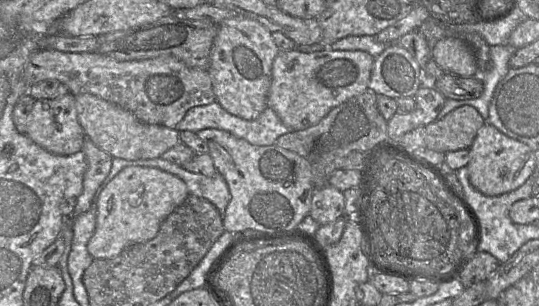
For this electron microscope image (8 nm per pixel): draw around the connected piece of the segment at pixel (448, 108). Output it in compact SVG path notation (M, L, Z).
M496 45L490 47L490 68L480 74L483 92L477 99L453 100L446 99L436 120L443 119L456 108L470 106L477 110L485 122L489 115L489 104L497 84L510 70L509 60L517 49L510 45Z

